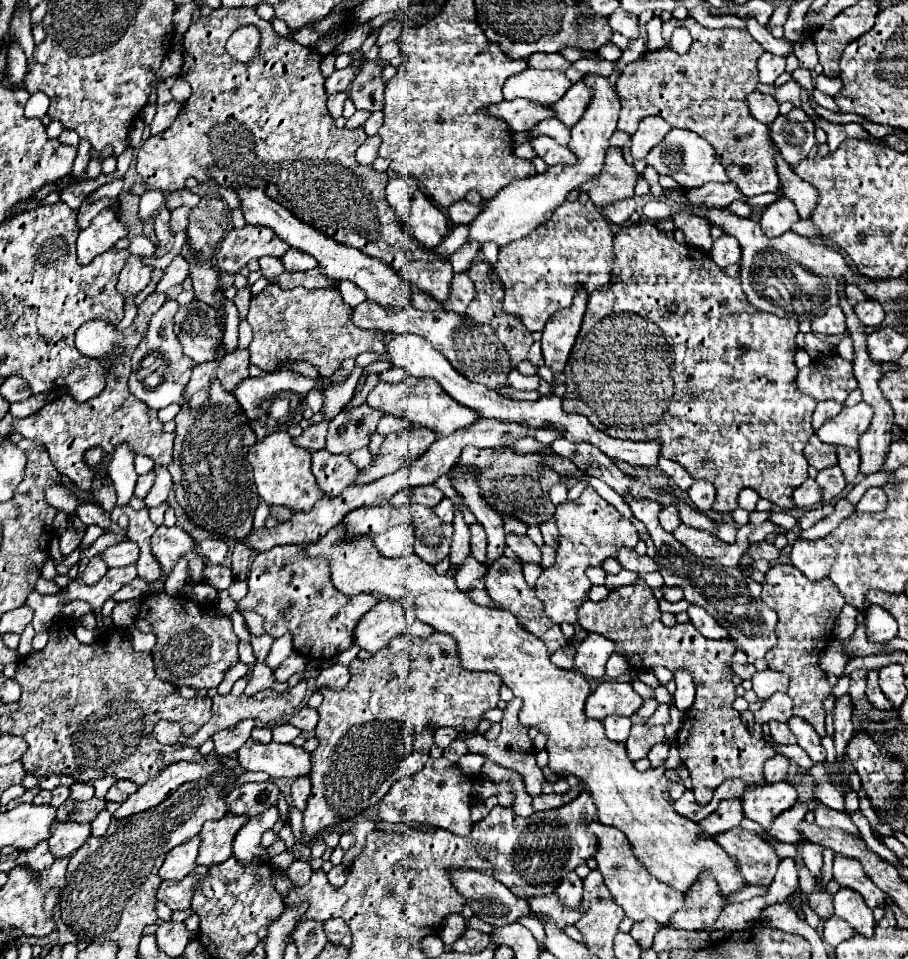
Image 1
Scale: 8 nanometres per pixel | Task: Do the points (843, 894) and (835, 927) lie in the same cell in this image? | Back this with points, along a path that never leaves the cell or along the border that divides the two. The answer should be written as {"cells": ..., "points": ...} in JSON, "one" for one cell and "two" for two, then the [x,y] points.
{"cells":"two","points":[[835,914],[838,917],[844,919],[844,921],[847,921],[855,929],[855,932]]}

